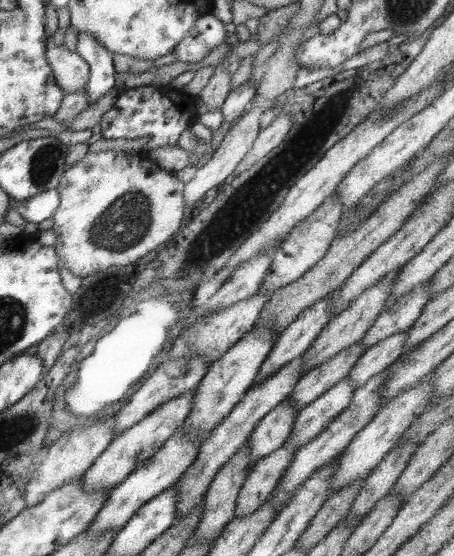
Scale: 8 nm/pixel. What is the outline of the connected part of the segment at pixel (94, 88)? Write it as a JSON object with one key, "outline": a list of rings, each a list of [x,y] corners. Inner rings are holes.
{"outline":[[[79,33],[76,52],[90,65],[89,83],[84,88],[89,105],[95,104],[116,85],[113,54],[90,33]]]}

